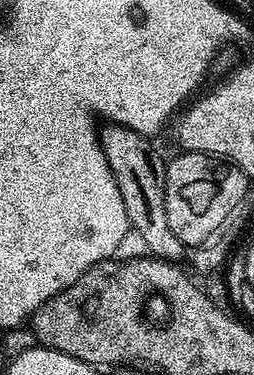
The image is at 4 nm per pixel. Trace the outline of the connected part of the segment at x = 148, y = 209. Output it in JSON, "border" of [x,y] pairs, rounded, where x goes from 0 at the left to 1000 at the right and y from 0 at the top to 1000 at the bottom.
{"border":[[[413,328],[390,344],[394,387],[417,411],[417,427],[433,443],[433,453],[449,464],[449,485],[465,485],[465,517],[480,517],[480,549],[496,549],[496,581],[508,600],[551,627],[551,640],[587,661],[579,667],[602,685],[638,693],[709,699],[732,683],[732,656],[701,635],[701,624],[685,624],[685,613],[669,613],[669,592],[654,592],[654,507],[646,504],[646,453],[654,445],[650,419],[630,419],[622,408],[598,397],[602,376],[587,365],[543,357],[528,347],[512,347],[476,331]]]}

